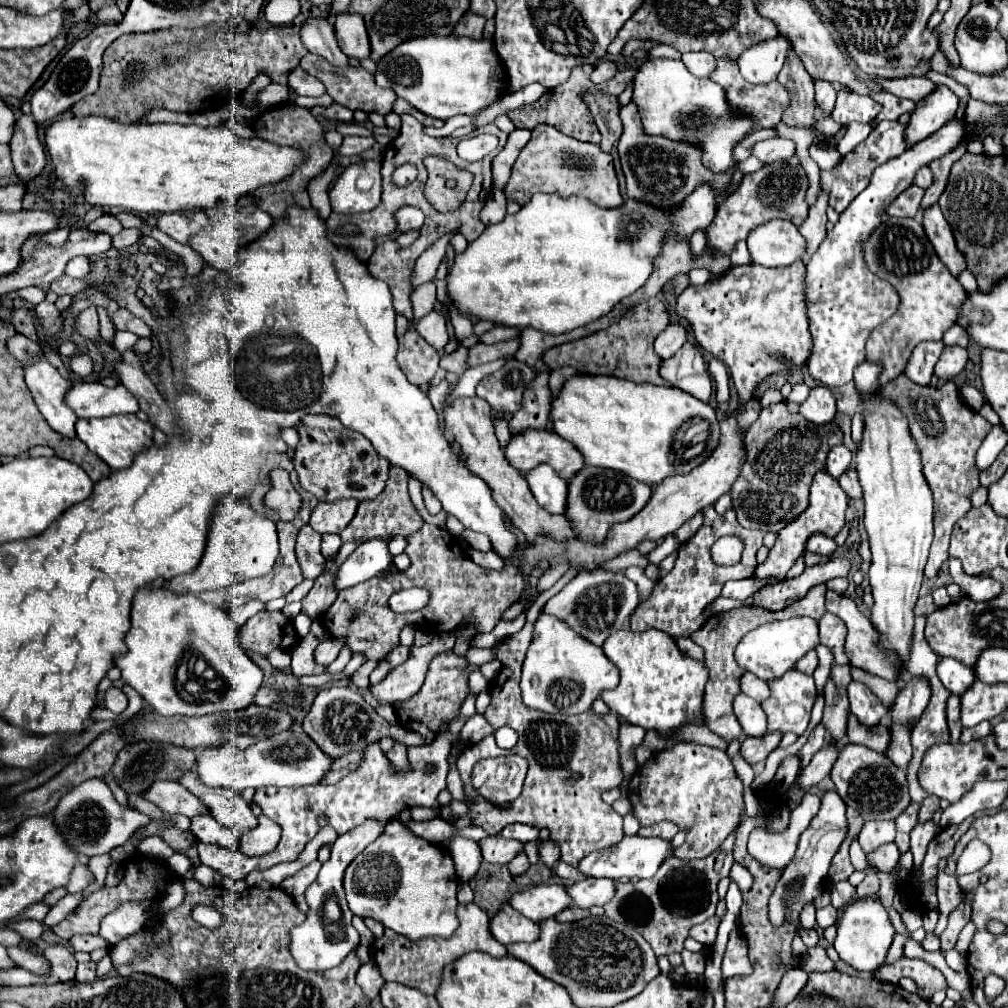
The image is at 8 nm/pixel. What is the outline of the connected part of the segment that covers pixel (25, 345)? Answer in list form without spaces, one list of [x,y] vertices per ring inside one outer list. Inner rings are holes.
[[[13,334],[13,336],[7,340],[7,350],[9,350],[9,354],[13,354],[23,366],[25,366],[25,356],[27,356],[29,352],[41,352],[39,344],[33,342],[33,340],[29,340],[29,338],[23,336],[23,334]]]

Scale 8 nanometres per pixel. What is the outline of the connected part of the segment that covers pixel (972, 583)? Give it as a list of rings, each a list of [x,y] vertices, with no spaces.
[[[949,558],[949,572],[953,576],[953,582],[959,584],[967,596],[975,602],[981,602],[981,600],[991,600],[993,596],[997,596],[1001,592],[1001,584],[997,584],[995,580],[989,580],[989,578],[979,578],[979,576],[967,576],[961,568],[961,562],[959,560],[953,560]]]

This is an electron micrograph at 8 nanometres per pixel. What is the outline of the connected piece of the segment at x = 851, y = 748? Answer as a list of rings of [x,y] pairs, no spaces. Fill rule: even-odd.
[[[843,744],[839,748],[839,756],[831,768],[831,780],[835,784],[835,792],[847,806],[855,808],[863,820],[897,818],[911,802],[905,784],[905,770],[897,768],[883,754],[859,744]]]

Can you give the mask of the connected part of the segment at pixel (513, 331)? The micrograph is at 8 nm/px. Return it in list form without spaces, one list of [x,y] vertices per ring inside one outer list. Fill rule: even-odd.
[[[495,326],[487,334],[483,334],[479,340],[485,342],[485,344],[495,344],[495,342],[509,340],[509,338],[519,338],[519,336],[521,336],[521,328],[501,328],[501,326]]]

